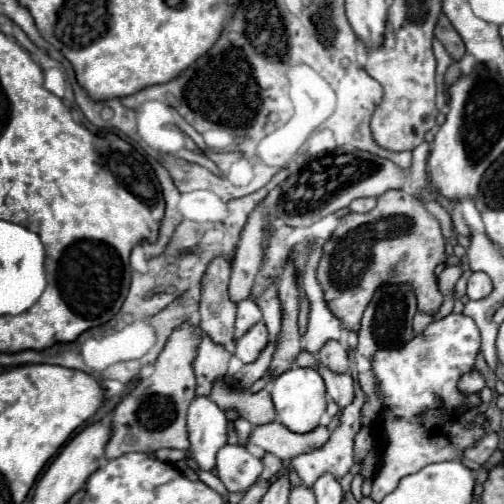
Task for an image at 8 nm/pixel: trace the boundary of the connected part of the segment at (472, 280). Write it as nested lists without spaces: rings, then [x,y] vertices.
[[[471,272],[469,280],[467,280],[467,296],[471,300],[481,300],[481,298],[489,296],[491,290],[493,290],[491,278],[485,272]]]

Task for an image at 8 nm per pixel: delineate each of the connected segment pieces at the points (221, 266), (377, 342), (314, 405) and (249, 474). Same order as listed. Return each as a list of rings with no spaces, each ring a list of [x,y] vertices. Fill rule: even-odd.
[[[215,258],[203,276],[203,290],[201,290],[201,310],[199,310],[201,322],[199,322],[199,326],[205,332],[205,336],[209,336],[215,344],[221,344],[221,346],[231,346],[233,332],[235,332],[233,326],[235,326],[237,304],[229,298],[229,292],[227,292],[229,274],[231,274],[231,262],[227,258]]]
[[[385,284],[381,286],[371,304],[367,306],[363,320],[361,320],[361,330],[359,330],[359,344],[357,350],[371,360],[373,354],[381,348],[401,348],[405,346],[405,342],[409,342],[413,338],[413,316],[417,312],[417,300],[413,296],[411,286],[393,286],[393,284]]]
[[[289,368],[287,372],[283,372],[279,378],[275,378],[275,382],[271,384],[271,398],[277,410],[277,420],[297,432],[297,434],[305,434],[309,430],[315,430],[319,426],[321,414],[327,408],[325,402],[325,382],[319,376],[319,372],[315,368]]]
[[[223,446],[217,452],[217,476],[229,492],[247,492],[261,476],[263,464],[245,446]]]

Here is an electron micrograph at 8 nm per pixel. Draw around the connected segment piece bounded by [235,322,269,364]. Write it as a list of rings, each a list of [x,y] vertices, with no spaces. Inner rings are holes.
[[[259,322],[241,340],[235,342],[235,356],[241,358],[245,364],[249,364],[253,362],[253,358],[257,358],[257,354],[261,354],[265,342],[269,342],[269,334],[265,330],[265,324]]]

